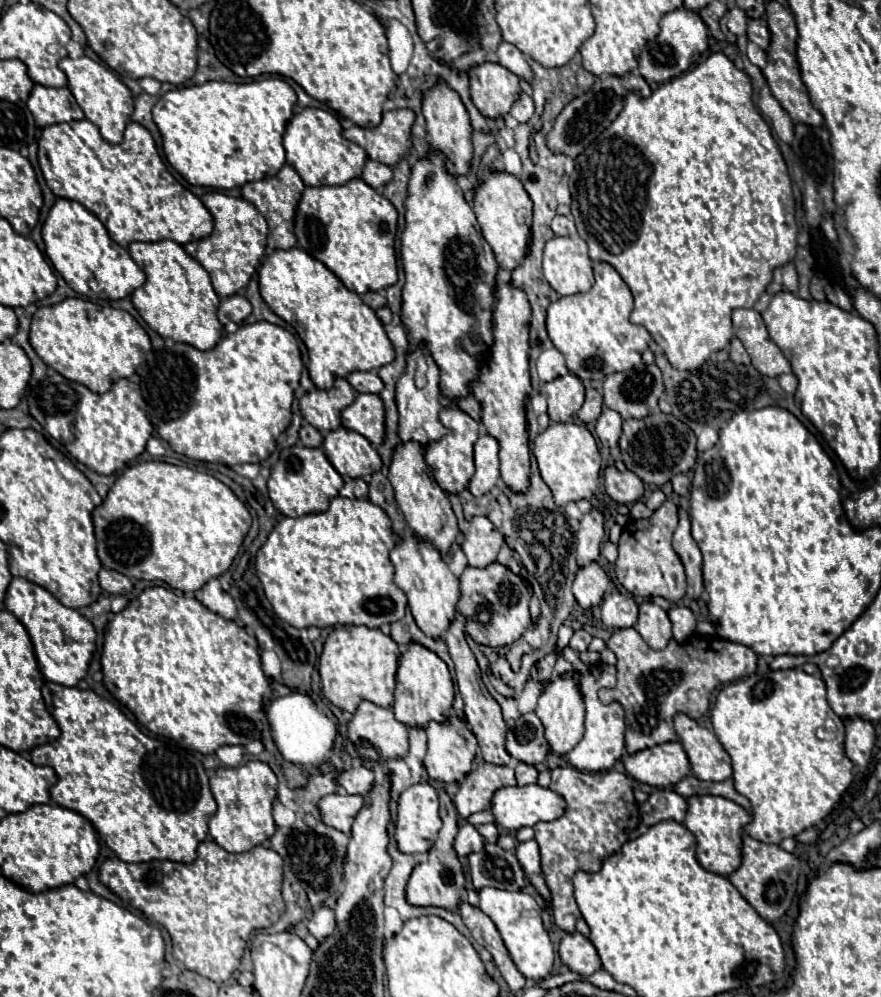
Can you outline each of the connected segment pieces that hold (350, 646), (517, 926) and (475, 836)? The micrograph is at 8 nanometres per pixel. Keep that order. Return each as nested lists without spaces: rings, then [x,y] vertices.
[[[338,625],[324,641],[320,655],[320,679],[324,697],[342,711],[354,713],[360,701],[368,699],[380,707],[392,707],[394,703],[394,675],[398,669],[400,649],[380,629],[366,625]]]
[[[486,887],[480,891],[480,905],[478,907],[494,921],[516,969],[528,981],[546,979],[550,975],[550,969],[554,963],[554,945],[542,925],[542,917],[540,917],[542,911],[536,903],[536,899],[522,893],[522,891],[506,891],[506,889]]]
[[[464,823],[460,829],[458,829],[458,835],[454,839],[454,851],[458,853],[458,857],[466,857],[478,849],[482,849],[484,845],[484,837],[476,831],[474,825],[470,823]]]

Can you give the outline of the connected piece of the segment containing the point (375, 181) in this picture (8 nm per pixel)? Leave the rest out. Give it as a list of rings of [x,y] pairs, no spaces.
[[[368,159],[362,171],[362,181],[368,183],[372,189],[378,189],[382,185],[386,185],[386,181],[390,181],[392,177],[392,169],[380,161],[372,161]]]

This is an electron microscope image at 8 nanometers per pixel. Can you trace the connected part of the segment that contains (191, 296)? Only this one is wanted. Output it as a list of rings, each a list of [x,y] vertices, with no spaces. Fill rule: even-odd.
[[[174,241],[130,243],[128,253],[146,275],[146,283],[132,293],[132,303],[146,325],[164,339],[170,337],[200,351],[212,349],[222,339],[222,325],[216,319],[220,299],[202,265]]]

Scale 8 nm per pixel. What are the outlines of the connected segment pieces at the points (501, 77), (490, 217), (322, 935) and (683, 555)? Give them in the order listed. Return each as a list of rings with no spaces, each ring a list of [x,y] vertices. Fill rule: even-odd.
[[[498,63],[476,65],[468,71],[468,77],[472,101],[486,117],[498,119],[506,115],[520,93],[520,79]]]
[[[492,171],[486,177],[486,181],[474,189],[472,207],[482,227],[484,239],[494,249],[498,265],[506,271],[512,271],[514,267],[518,267],[524,261],[528,239],[530,239],[530,227],[532,227],[532,201],[522,181],[510,173]]]
[[[326,905],[318,907],[318,909],[312,913],[310,921],[308,921],[308,931],[310,931],[318,941],[324,941],[324,939],[334,931],[334,927],[336,927],[334,911],[332,911],[330,907],[326,907]]]
[[[678,507],[678,517],[680,517],[680,523],[678,523],[676,531],[674,531],[672,547],[678,553],[684,569],[686,569],[688,595],[692,599],[696,599],[704,591],[704,585],[702,585],[702,553],[700,553],[696,541],[692,539],[688,511],[684,511],[682,507]]]

